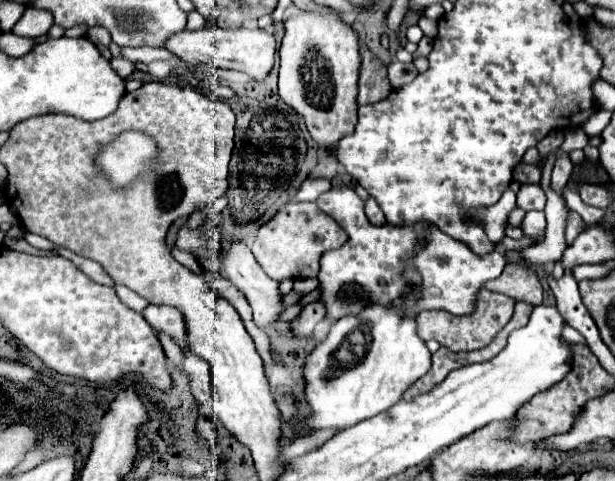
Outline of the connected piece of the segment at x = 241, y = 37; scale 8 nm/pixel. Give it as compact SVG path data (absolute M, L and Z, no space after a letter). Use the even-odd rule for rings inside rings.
M206 26L202 30L194 32L178 32L168 38L164 44L170 52L174 52L178 58L192 62L192 64L208 64L212 68L228 68L228 70L240 70L246 72L254 80L264 80L274 64L274 50L276 50L276 38L274 34L260 30L260 28L232 28L222 30L216 26Z

